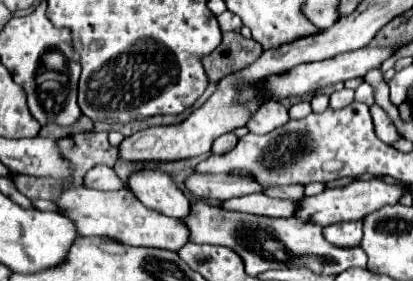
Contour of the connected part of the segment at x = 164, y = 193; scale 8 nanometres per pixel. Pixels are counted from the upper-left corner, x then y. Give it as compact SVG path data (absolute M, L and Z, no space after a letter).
M142 169L142 171L136 171L128 177L128 189L150 209L162 213L162 215L168 215L168 217L174 217L174 219L180 219L180 215L188 215L188 199L184 197L184 193L176 187L174 179L164 173L164 171L158 171L158 169Z

